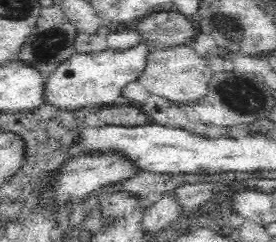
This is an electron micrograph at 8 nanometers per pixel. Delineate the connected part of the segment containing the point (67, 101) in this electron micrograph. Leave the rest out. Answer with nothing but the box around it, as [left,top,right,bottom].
[45,42,154,108]

